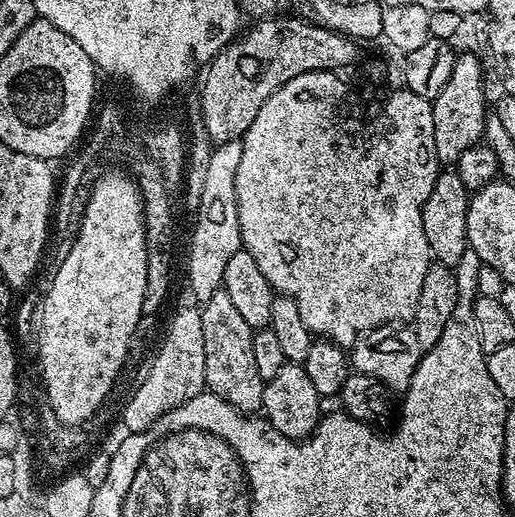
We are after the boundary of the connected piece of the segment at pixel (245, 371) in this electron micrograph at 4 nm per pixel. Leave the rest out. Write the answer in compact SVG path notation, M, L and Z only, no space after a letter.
M217 290L207 302L201 303L200 309L204 324L206 390L232 404L232 408L236 408L241 414L257 415L262 410L264 383L252 353L254 331L232 305L226 290Z

